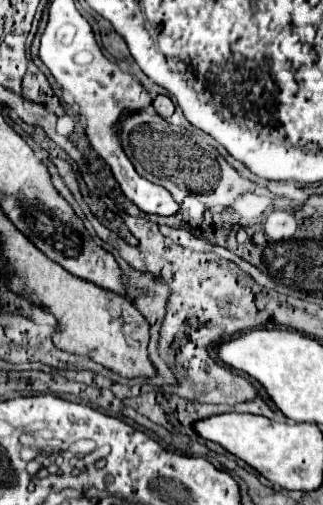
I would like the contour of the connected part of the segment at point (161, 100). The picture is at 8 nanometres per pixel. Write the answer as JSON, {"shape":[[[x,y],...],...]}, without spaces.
{"shape":[[[162,93],[154,95],[152,105],[154,105],[154,109],[158,111],[160,117],[170,117],[174,113],[174,103],[172,103],[172,99],[168,95],[162,95]]]}

